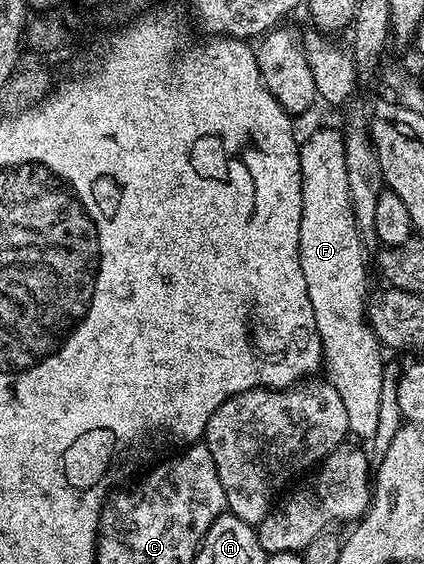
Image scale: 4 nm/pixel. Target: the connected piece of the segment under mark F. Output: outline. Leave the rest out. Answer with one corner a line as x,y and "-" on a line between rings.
338,128
336,129
316,129
308,138
299,142
300,146
300,178
302,179
302,223
300,224
300,266
302,267
302,275
306,279
306,291
310,295
310,307
314,307
314,323
318,323
318,335
322,343
322,351
324,359
323,368
328,368
326,374
327,380
338,391
338,395
342,398
342,407
346,407
346,419
348,420
348,431
353,438
361,437
367,439
374,435
374,431
378,431
378,410
382,403
382,383
386,376
384,370
384,361
380,358
382,346
377,341
372,331
371,325
368,323
366,316
366,302
370,297
370,288
368,289
368,269
364,266
364,256
366,250
364,244
360,241
358,235
358,227
354,219
354,211
350,203
350,187
346,187
346,151
344,150
344,135

